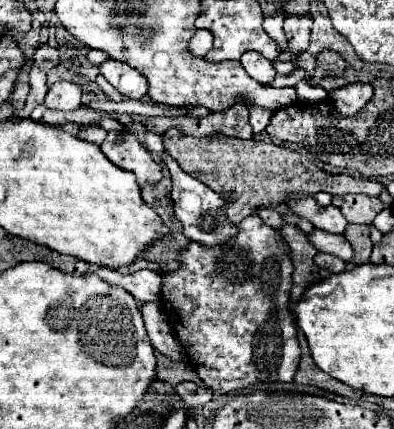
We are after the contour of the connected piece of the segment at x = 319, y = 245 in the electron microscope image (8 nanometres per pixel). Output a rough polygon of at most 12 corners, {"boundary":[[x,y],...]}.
{"boundary":[[325,230],[309,234],[319,252],[351,262],[353,248],[345,236]]}

